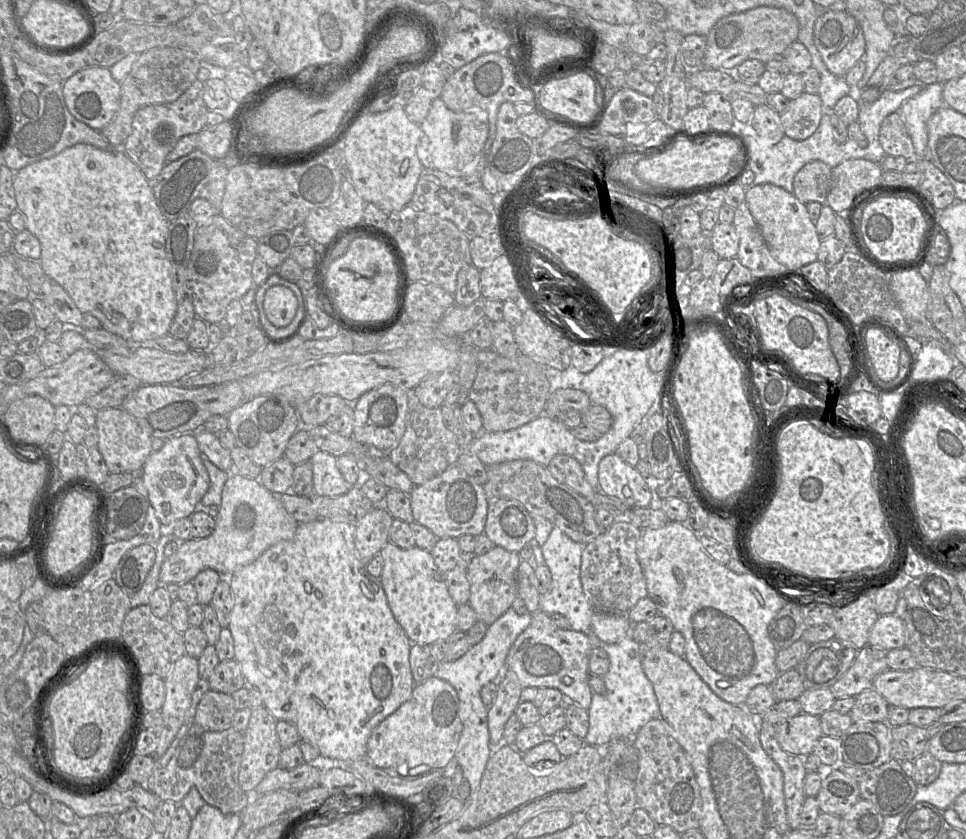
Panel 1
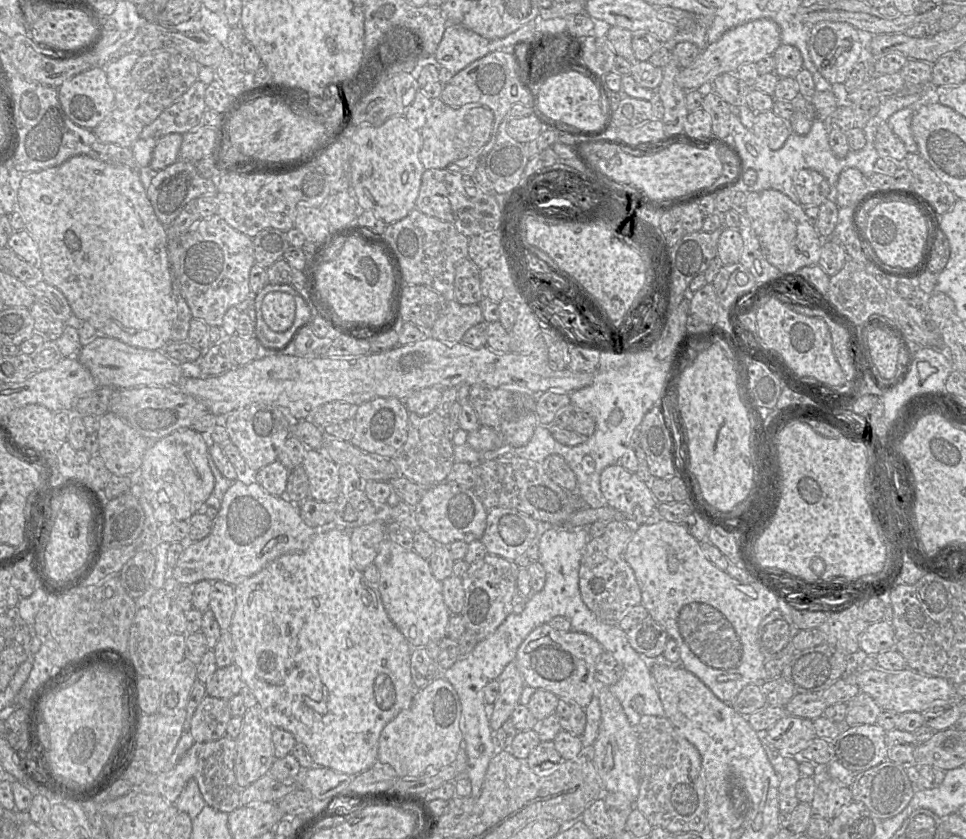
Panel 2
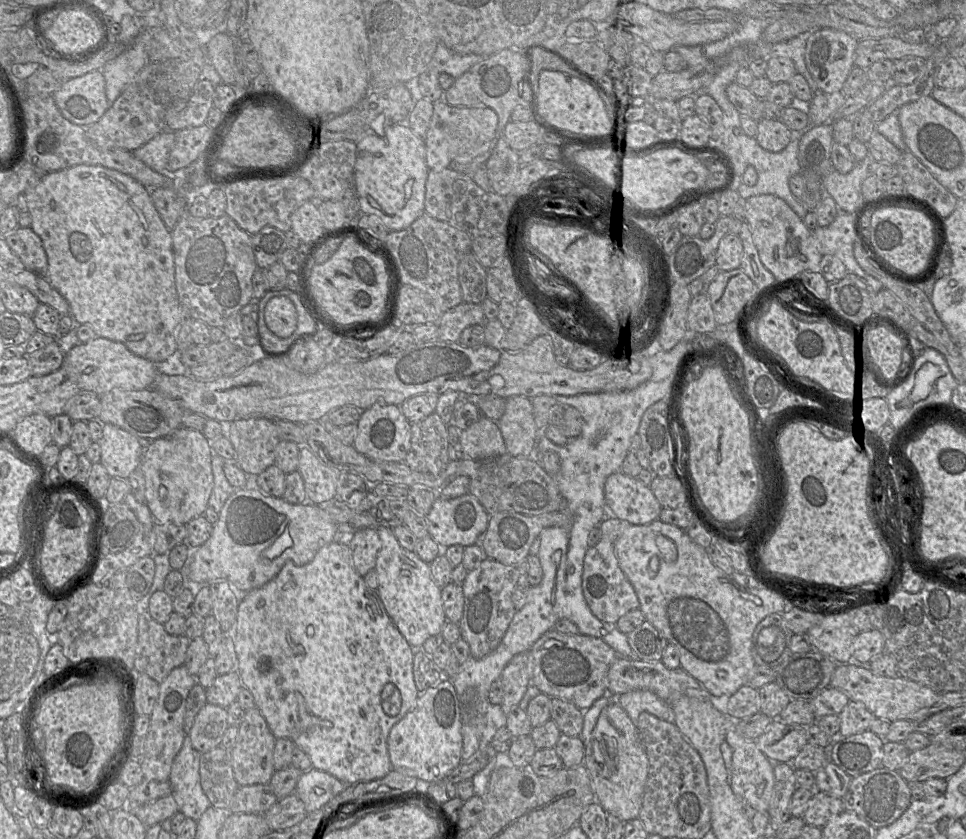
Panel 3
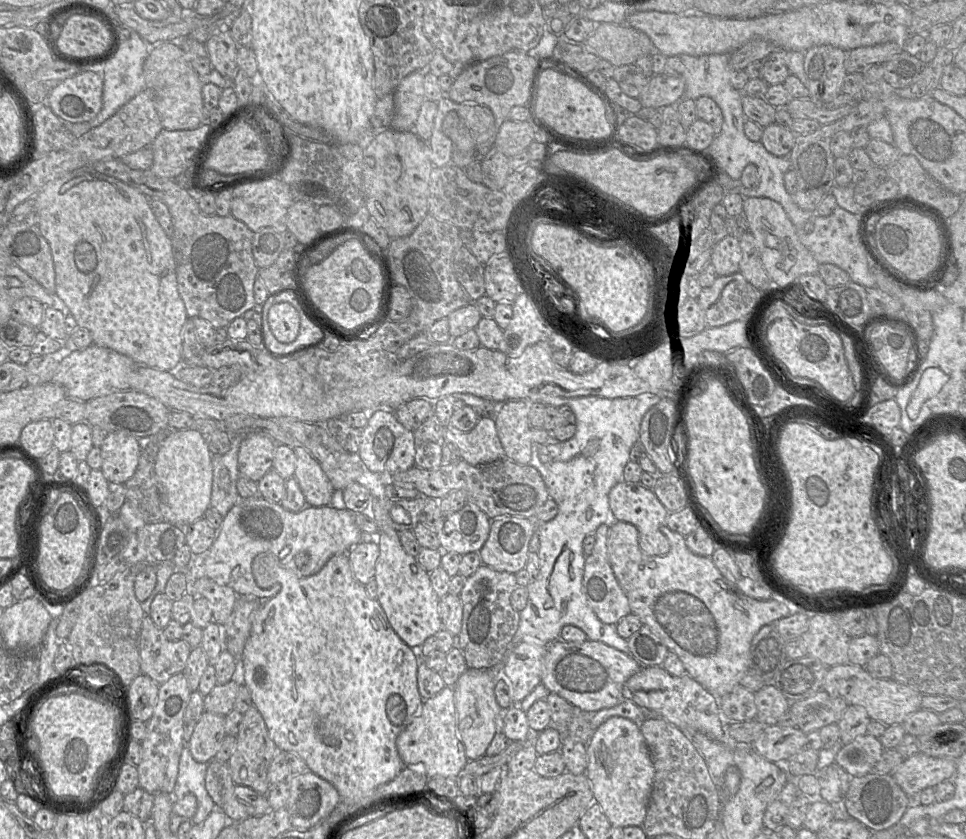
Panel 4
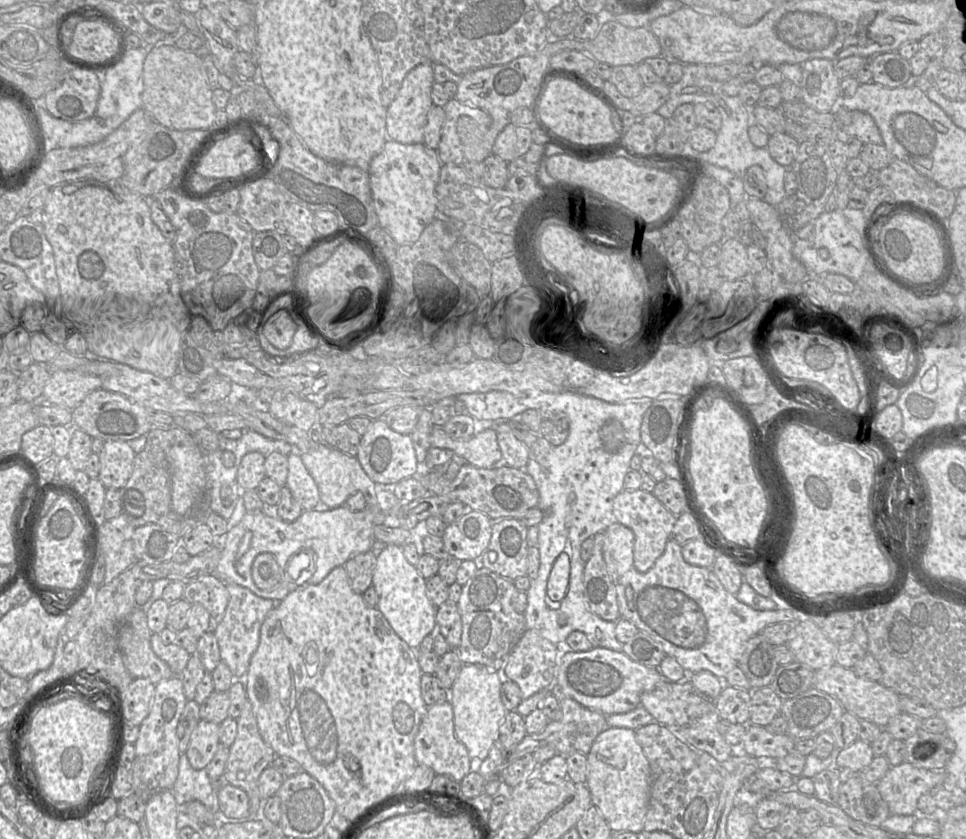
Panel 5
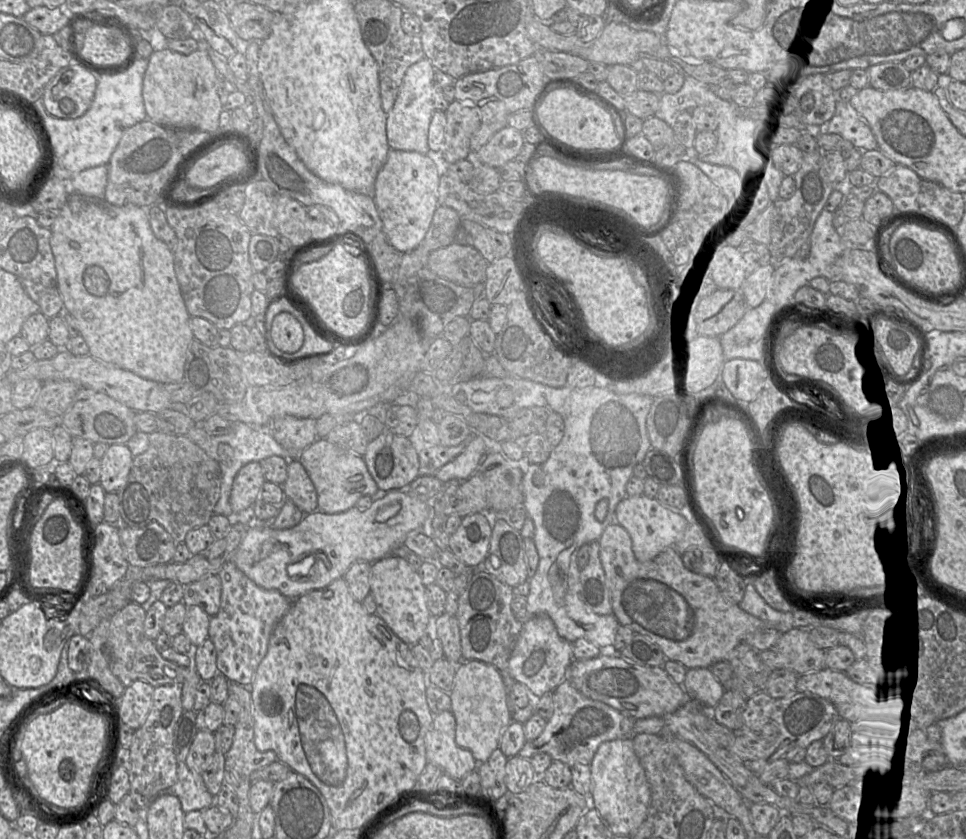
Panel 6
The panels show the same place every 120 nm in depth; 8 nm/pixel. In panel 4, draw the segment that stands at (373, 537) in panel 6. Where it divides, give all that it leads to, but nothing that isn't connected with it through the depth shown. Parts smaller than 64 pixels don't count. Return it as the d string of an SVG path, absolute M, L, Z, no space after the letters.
M262 496L240 498L223 517L223 522L212 546L202 557L202 575L218 584L231 587L238 596L255 596L266 601L279 593L281 584L276 583L267 589L257 586L252 574L253 559L260 553L270 552L279 558L279 565L282 567L282 565L293 560L297 554L306 553L310 559L305 566L299 568L300 577L314 575L323 568L332 556L347 553L367 536L356 525L353 513L355 512L351 512L346 508L338 509L330 505L320 507L306 505L298 512L291 512L283 508L280 503L268 501Z

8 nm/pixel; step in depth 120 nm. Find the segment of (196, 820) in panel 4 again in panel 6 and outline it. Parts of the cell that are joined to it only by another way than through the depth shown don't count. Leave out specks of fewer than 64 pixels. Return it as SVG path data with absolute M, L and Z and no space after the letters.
M185 762L178 763L177 781L170 792L178 797L184 813L205 810L215 804L215 797L208 791L201 774L190 771Z

